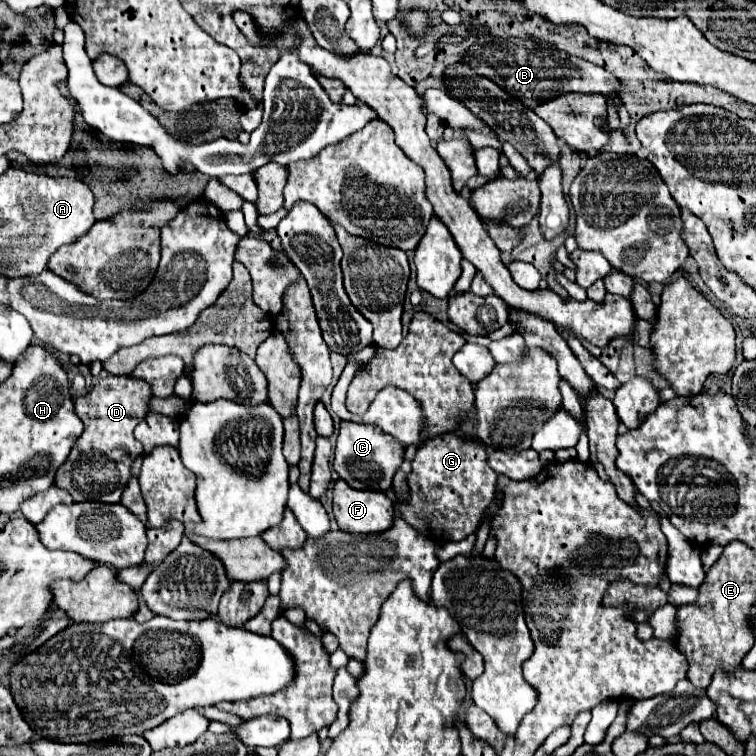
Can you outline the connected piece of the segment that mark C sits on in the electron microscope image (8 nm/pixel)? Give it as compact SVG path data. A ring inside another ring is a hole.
M341 422L341 430L337 436L337 446L335 446L333 468L351 488L387 492L391 488L391 480L395 472L399 470L401 462L403 462L403 446L389 434L383 434L377 426Z

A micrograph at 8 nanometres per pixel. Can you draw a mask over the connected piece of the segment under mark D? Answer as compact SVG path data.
M107 376L89 394L75 398L75 412L85 424L85 430L71 448L67 462L57 470L55 486L67 490L75 502L119 502L131 476L131 464L143 452L133 430L147 416L151 396L151 386L139 378Z

